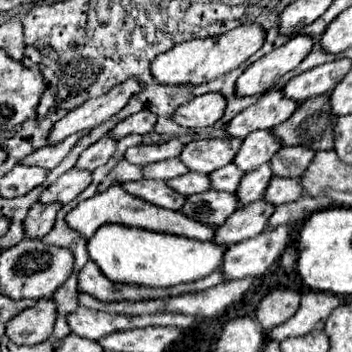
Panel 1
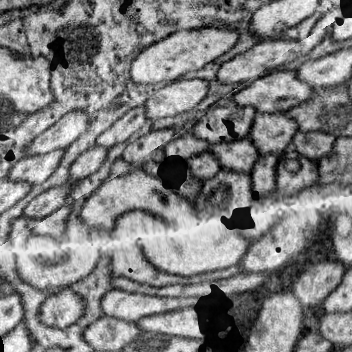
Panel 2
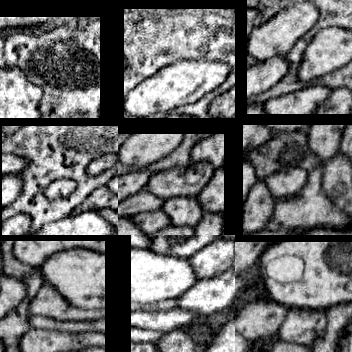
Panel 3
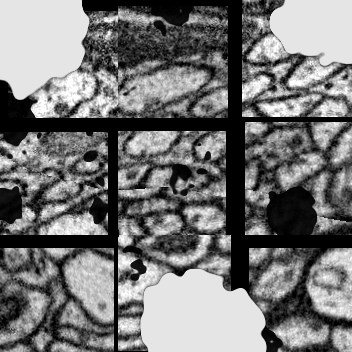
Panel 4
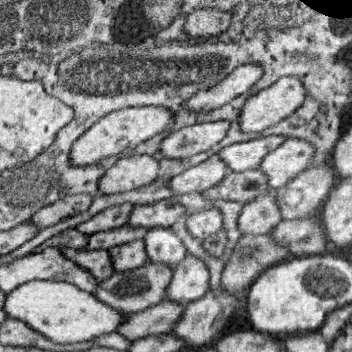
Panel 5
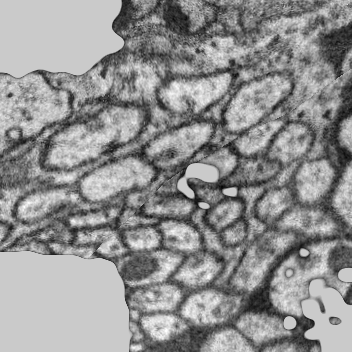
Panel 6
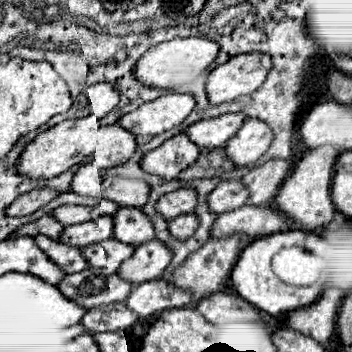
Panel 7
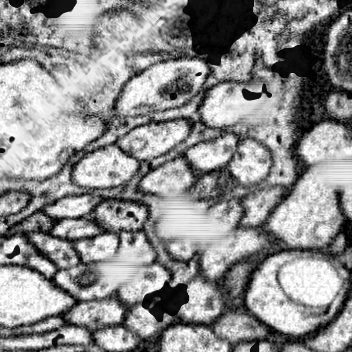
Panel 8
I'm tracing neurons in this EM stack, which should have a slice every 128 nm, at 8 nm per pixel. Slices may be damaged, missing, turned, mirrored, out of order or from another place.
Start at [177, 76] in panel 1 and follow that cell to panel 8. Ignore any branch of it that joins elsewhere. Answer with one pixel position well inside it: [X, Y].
[37, 153]

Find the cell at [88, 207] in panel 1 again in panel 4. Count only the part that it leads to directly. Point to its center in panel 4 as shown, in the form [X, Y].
[89, 230]

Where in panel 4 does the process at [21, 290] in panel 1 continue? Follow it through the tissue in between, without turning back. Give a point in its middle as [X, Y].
[4, 320]

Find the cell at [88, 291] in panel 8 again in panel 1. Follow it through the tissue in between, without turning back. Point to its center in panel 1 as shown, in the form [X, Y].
[211, 208]

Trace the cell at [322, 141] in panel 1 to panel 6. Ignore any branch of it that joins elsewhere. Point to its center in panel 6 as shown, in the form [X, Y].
[252, 171]

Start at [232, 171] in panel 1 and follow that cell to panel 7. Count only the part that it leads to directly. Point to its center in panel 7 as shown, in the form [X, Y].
[131, 226]

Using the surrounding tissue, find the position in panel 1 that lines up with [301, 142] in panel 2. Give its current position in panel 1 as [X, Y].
[270, 168]

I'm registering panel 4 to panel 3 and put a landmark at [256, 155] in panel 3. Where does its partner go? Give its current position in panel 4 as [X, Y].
[269, 141]

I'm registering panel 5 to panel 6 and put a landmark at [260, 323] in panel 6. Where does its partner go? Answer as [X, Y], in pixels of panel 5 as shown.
[238, 346]

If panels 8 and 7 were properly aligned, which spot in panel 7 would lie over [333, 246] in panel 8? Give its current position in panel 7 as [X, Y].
[320, 235]

